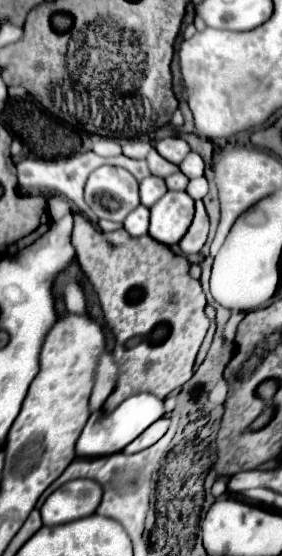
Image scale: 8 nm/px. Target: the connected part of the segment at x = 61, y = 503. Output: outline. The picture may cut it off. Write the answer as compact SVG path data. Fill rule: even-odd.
M78 478L54 490L42 506L44 526L58 526L94 514L102 500L102 486L94 480Z

